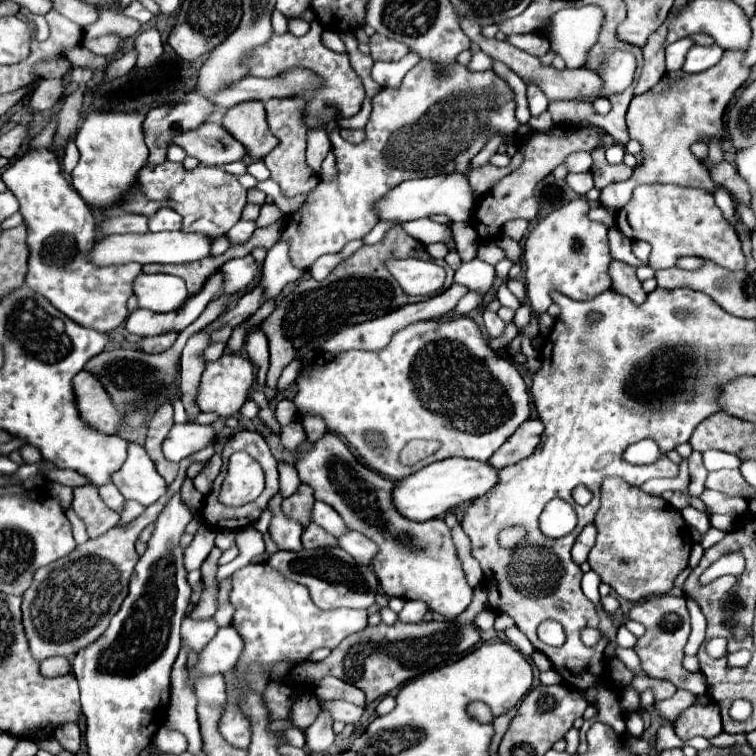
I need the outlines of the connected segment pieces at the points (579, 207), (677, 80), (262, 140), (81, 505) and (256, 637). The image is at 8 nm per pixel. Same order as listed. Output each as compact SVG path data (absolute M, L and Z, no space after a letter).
M575 198L547 218L543 218L529 234L525 242L525 282L531 308L537 314L547 312L553 304L551 292L559 292L571 300L591 300L597 294L611 288L607 268L611 262L607 226L587 218L591 204L587 198Z
M725 50L719 64L713 68L687 74L683 70L667 72L659 84L655 84L649 92L635 96L629 104L627 112L627 126L629 136L643 146L643 164L633 170L631 178L623 182L613 182L601 190L601 204L613 210L623 208L629 202L633 188L639 184L679 184L687 188L701 188L709 194L715 192L715 182L709 176L709 170L697 160L691 152L691 144L699 142L701 136L721 136L725 132L723 114L737 92L745 84L751 74L751 68L743 66L745 52L743 50Z
M259 100L229 108L223 116L223 128L245 146L251 158L265 158L277 146L265 122L265 106Z
M85 484L73 488L73 512L85 522L89 538L99 538L119 522L119 514L111 510L99 496L97 486Z
M247 564L237 570L231 576L229 600L235 608L233 628L245 642L239 664L235 666L237 680L241 684L245 684L249 664L259 664L265 676L269 676L273 664L287 662L289 666L295 666L307 662L317 648L333 650L345 636L351 636L367 626L367 610L321 610L311 602L303 584L285 578L269 564Z

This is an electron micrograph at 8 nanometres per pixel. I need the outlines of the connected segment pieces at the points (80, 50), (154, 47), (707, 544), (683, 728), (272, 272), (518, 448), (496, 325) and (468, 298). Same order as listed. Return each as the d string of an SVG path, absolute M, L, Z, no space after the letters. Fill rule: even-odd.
M77 44L77 46L69 48L69 50L65 52L65 58L67 58L73 66L89 66L89 68L93 68L95 72L101 72L101 66L107 62L105 58L91 54L83 44Z
M147 28L141 34L137 34L135 50L139 54L137 68L149 68L151 64L155 64L155 60L159 60L159 56L163 54L159 30L157 28Z
M709 528L709 532L707 532L707 534L703 536L703 540L701 540L701 546L703 546L703 548L711 548L713 544L721 542L725 536L727 536L727 532L717 530L717 528Z
M717 704L691 706L679 716L679 720L673 726L675 726L675 732L681 740L691 740L695 736L713 738L723 732Z
M281 240L267 252L265 258L265 266L263 266L263 276L259 280L259 286L263 286L265 292L265 300L275 298L277 294L281 294L281 290L299 280L303 274L291 264L289 256L287 256L287 244L283 244Z
M537 418L523 422L517 428L517 432L489 458L489 464L495 466L497 470L501 470L505 466L511 466L511 464L517 464L517 462L525 460L527 456L533 454L533 450L541 442L543 430L545 430L545 426Z
M485 310L485 312L483 312L483 322L485 322L485 332L487 332L487 336L491 336L491 338L503 336L503 332L505 332L505 322L503 322L495 312Z
M467 292L467 294L459 300L459 304L455 306L453 314L457 314L457 316L465 316L465 314L469 314L471 310L475 310L475 308L479 306L479 302L481 302L481 296L479 296L477 292Z

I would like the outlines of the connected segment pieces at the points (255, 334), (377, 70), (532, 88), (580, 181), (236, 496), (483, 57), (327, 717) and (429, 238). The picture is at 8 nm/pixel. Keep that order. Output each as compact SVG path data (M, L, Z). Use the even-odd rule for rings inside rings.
M255 328L247 334L245 350L247 350L249 360L257 368L257 372L255 372L257 384L265 386L265 376L267 376L267 368L269 368L269 344L267 344L267 336L261 328Z
M407 54L399 62L375 62L371 70L371 78L383 86L383 88L393 88L397 90L405 78L405 74L419 62L419 56Z
M529 84L527 86L527 100L529 100L529 110L533 116L539 116L541 112L547 110L547 96L541 92L541 88L537 84Z
M583 172L583 174L567 174L565 182L567 182L579 196L585 196L585 194L593 188L591 172Z
M246 452L234 453L229 460L219 500L227 506L243 506L253 502L264 488L265 477L259 463Z
M477 52L477 54L473 54L469 66L473 70L491 70L493 68L493 60L485 52Z
M321 708L317 720L305 730L305 738L307 738L307 748L313 752L325 752L333 740L335 740L335 732L333 732L333 718L331 714Z
M421 218L421 220L413 220L413 222L403 222L401 224L405 228L405 232L409 236L413 236L415 240L423 242L423 244L433 244L433 242L445 242L447 238L451 238L451 230L445 224L437 224L429 218Z

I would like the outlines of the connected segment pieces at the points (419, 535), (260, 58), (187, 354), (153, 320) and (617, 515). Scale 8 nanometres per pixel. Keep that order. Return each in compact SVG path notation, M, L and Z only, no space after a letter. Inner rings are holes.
M299 420L281 428L281 444L295 456L299 480L315 490L317 500L333 506L347 528L361 532L377 544L379 552L373 558L373 568L385 594L421 600L433 612L447 618L459 616L471 604L473 588L467 584L449 526L443 520L415 522L399 514L391 504L395 482L361 464L335 432L327 432L317 442L311 442L309 450L299 452L303 442L307 442L307 436Z
M315 20L311 22L311 30L301 38L295 38L293 34L283 34L283 36L273 34L271 40L255 48L255 52L251 52L251 60L247 60L247 64L251 64L251 74L259 78L277 76L279 72L283 72L283 68L303 66L303 68L313 68L313 72L319 72L319 76L327 80L327 88L323 88L323 92L311 92L307 96L301 96L307 100L307 126L309 128L315 128L319 124L329 124L331 120L335 120L335 116L343 116L343 118L355 116L361 110L363 100L365 100L363 82L353 70L349 56L337 54L325 48L321 42L321 32L323 32L323 26Z
M197 332L195 336L191 336L191 340L187 340L183 354L181 354L181 400L183 400L189 416L199 414L199 408L195 408L195 404L191 404L191 400L195 400L199 376L205 368L205 362L199 356L207 346L209 346L207 340L203 340L203 336L199 336L199 332Z
M215 272L207 278L207 282L203 284L203 288L193 294L187 304L181 310L175 312L167 312L167 314L157 314L151 310L143 310L137 308L135 312L131 312L125 320L125 326L131 334L147 338L147 336L159 336L159 334L167 334L167 332L181 332L183 328L187 328L191 322L195 322L199 318L199 314L205 310L205 306L215 300L219 296L219 292L223 292L223 272Z
M607 478L601 486L601 508L595 526L599 534L589 552L591 570L629 602L669 592L677 574L687 568L691 554L689 530L683 516L663 498L649 496L619 478Z

